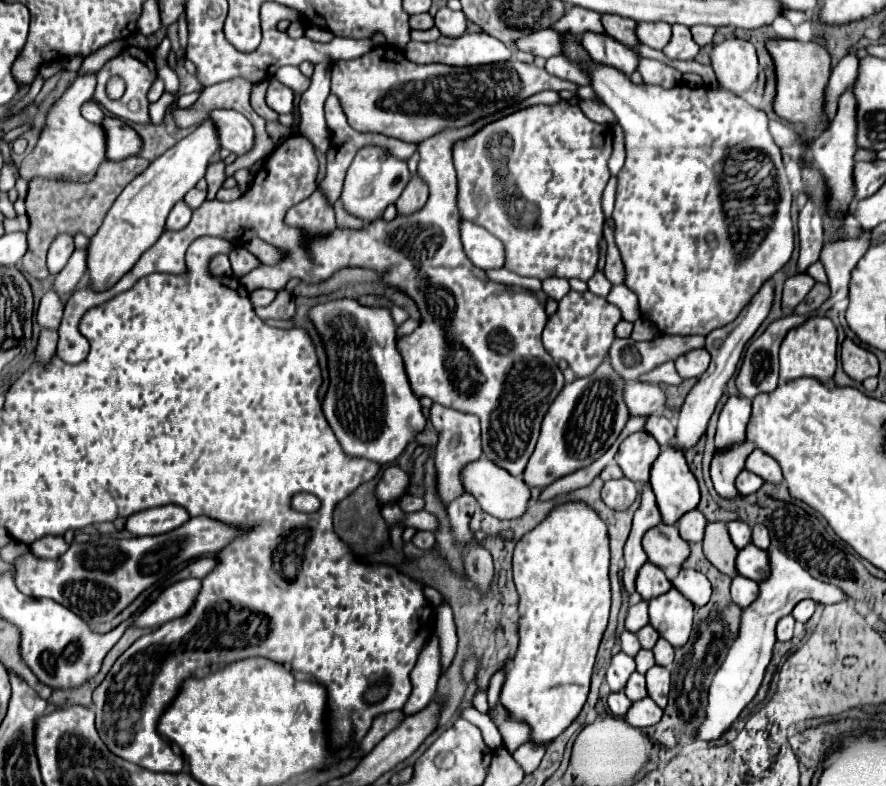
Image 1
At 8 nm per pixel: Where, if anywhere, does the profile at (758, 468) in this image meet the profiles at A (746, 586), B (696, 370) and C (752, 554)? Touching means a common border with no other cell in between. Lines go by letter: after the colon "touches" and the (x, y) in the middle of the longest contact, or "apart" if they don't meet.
A: apart
B: apart
C: apart

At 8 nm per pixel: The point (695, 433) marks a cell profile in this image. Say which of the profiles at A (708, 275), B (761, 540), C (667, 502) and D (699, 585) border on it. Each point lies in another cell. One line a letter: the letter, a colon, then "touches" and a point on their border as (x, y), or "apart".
A: touches (739, 312)
B: apart
C: touches (677, 448)
D: apart

